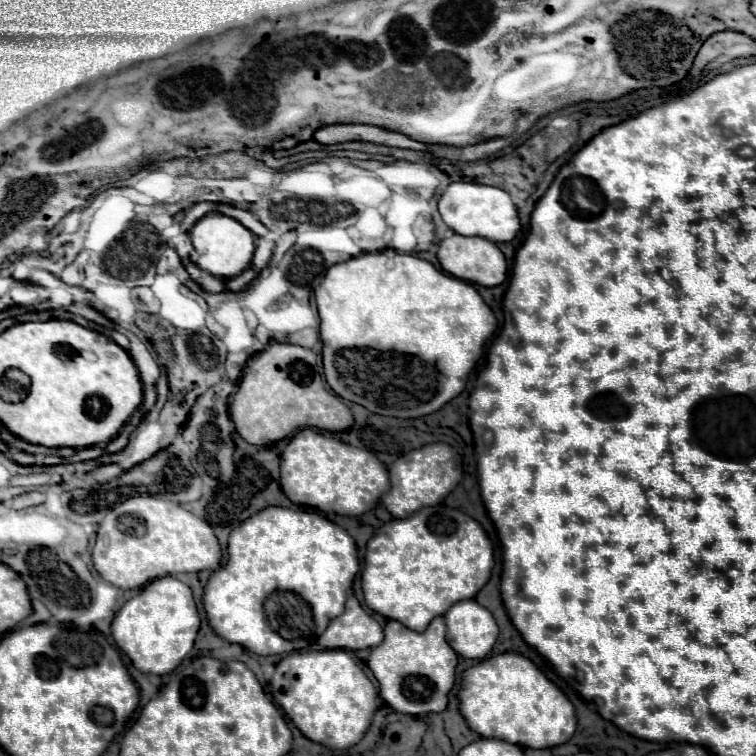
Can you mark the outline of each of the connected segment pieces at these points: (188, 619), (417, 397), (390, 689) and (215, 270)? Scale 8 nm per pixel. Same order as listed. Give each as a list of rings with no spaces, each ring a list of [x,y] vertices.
[[[161,577],[147,583],[139,595],[119,609],[111,631],[117,645],[129,655],[141,673],[167,675],[179,667],[185,655],[193,649],[199,625],[201,619],[191,589],[175,577]]]
[[[385,249],[379,253],[363,253],[357,255],[345,263],[337,263],[327,269],[323,283],[315,289],[315,301],[319,307],[319,317],[321,317],[321,339],[323,339],[323,369],[325,369],[325,379],[329,387],[343,399],[353,401],[369,409],[371,413],[387,415],[387,417],[399,417],[399,419],[411,419],[411,417],[423,417],[433,411],[439,411],[445,403],[455,399],[467,383],[467,377],[471,369],[479,363],[483,355],[485,341],[493,335],[495,331],[495,315],[487,307],[487,303],[481,299],[477,289],[471,283],[465,283],[457,277],[451,277],[439,269],[435,269],[429,261],[419,259],[415,255],[407,253],[397,253],[393,249]]]
[[[435,617],[423,633],[415,633],[397,621],[389,621],[385,625],[385,639],[381,645],[371,649],[367,665],[379,681],[379,695],[395,711],[427,715],[447,709],[447,695],[455,687],[457,653],[447,643],[443,617]]]
[[[207,213],[205,217],[201,217],[193,229],[189,231],[191,235],[191,243],[197,251],[197,265],[205,271],[209,271],[211,275],[219,277],[219,279],[231,279],[235,275],[239,275],[241,271],[245,271],[247,267],[251,267],[251,259],[253,259],[253,251],[255,251],[255,235],[243,227],[239,221],[223,215],[223,213]]]

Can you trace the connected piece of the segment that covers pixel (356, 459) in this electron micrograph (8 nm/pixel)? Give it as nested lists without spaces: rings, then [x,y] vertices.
[[[301,429],[281,453],[281,489],[297,505],[315,507],[323,513],[361,515],[371,511],[379,497],[389,491],[389,473],[369,449],[353,447],[313,429]]]

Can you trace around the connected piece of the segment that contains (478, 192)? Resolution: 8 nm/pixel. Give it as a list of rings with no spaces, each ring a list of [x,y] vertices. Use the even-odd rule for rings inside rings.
[[[465,181],[451,183],[439,199],[439,213],[445,225],[455,233],[467,235],[467,237],[473,237],[473,235],[483,237],[495,243],[511,241],[521,229],[517,207],[511,201],[509,193],[505,193],[499,187],[489,187],[479,183],[465,183]]]

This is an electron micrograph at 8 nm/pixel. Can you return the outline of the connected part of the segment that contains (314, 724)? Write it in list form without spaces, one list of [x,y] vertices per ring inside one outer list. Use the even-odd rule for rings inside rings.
[[[343,649],[287,655],[273,673],[271,695],[307,739],[333,749],[359,743],[377,711],[375,685]]]

